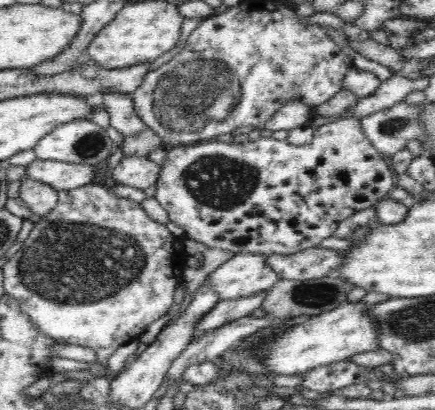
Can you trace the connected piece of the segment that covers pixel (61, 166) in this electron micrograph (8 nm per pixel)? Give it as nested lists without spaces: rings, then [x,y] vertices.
[[[37,159],[25,166],[26,173],[22,180],[29,178],[32,181],[39,181],[57,191],[92,184],[94,179],[94,165]]]

